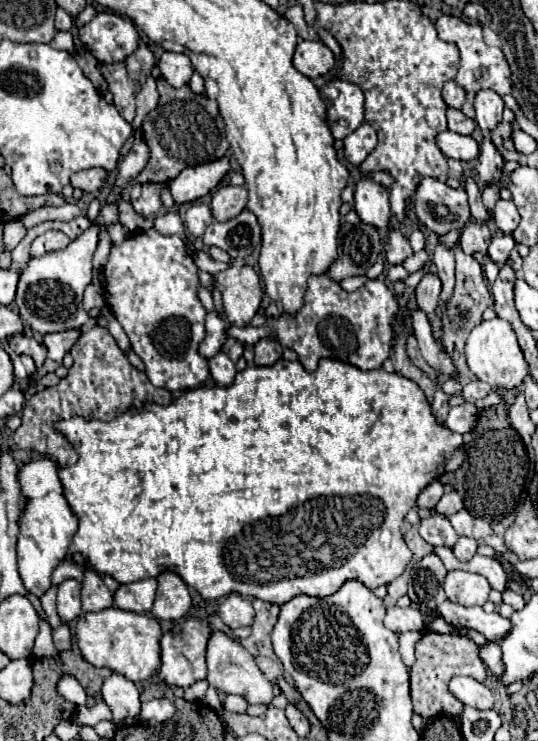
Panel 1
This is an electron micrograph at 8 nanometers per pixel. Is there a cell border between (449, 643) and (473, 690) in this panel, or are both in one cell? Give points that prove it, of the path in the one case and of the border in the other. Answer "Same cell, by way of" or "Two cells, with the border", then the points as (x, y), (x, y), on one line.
Two cells, with the border (465, 706), (449, 691), (450, 680), (456, 676), (469, 676), (483, 681)

